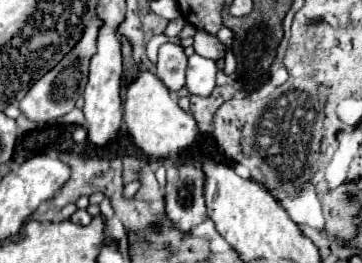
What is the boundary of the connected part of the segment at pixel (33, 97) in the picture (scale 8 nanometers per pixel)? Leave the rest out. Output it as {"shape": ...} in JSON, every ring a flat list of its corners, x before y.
{"shape":[[93,19,89,23,89,27,85,29,81,41,73,47,73,51,53,69,49,71,47,75,43,75,29,91,27,95,21,99,19,107,23,111,23,115,29,119,29,121,35,121,35,123,47,123,51,119,57,119,57,117,63,117,65,113,69,113,73,107,75,107,75,101,83,95,83,89,85,89,85,83,87,83,87,73,89,73,89,59,93,57,95,53,95,39,97,39,97,29,99,29,99,19]]}

